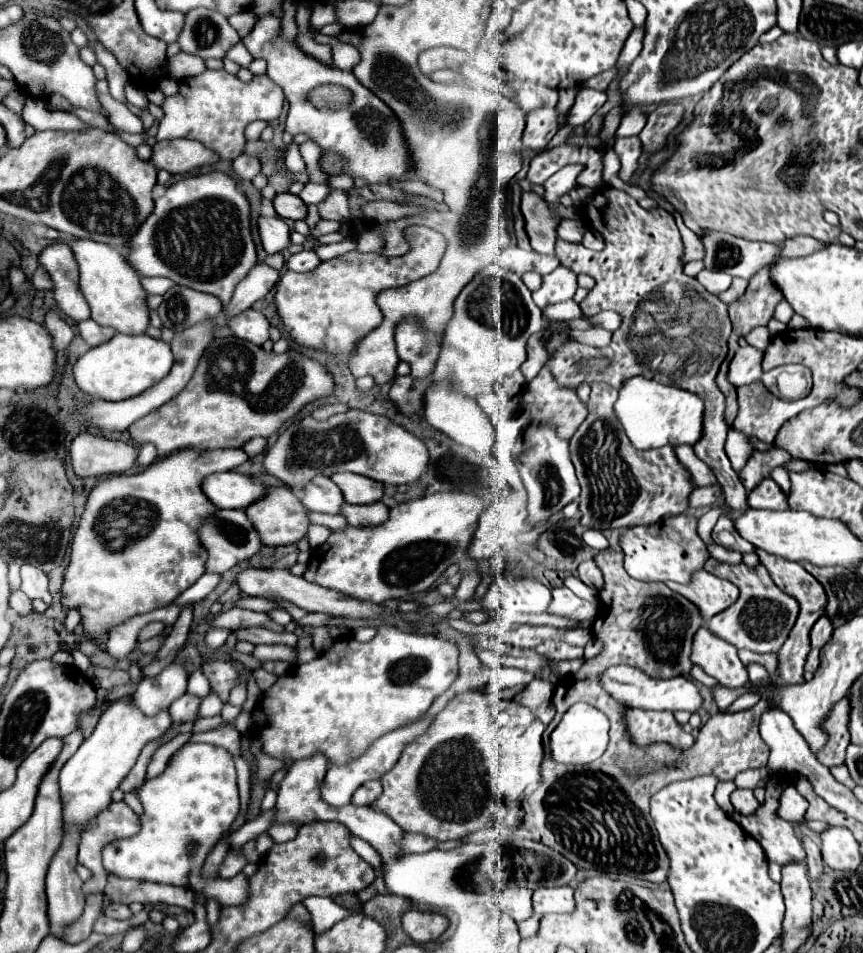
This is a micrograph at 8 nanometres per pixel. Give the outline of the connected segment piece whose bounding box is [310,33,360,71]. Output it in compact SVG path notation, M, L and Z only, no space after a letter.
M310 33L310 35L312 35L312 39L316 43L326 43L326 45L332 47L332 59L334 59L334 65L338 69L350 71L360 61L360 53L358 53L356 47L346 45L346 43L340 43L336 37L326 37L322 33Z

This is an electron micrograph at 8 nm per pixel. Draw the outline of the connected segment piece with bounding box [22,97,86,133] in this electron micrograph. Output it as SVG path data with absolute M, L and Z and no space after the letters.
M36 97L26 99L22 119L28 125L32 125L36 129L36 133L49 129L79 131L86 128L86 125L76 115L72 115L68 111L52 111L46 107L46 103L42 99L36 99Z

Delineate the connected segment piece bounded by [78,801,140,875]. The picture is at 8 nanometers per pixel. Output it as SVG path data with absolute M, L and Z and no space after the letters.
M124 801L110 803L84 827L80 835L78 863L88 867L92 875L106 875L106 869L102 867L100 859L102 847L118 837L130 837L138 829L138 815Z

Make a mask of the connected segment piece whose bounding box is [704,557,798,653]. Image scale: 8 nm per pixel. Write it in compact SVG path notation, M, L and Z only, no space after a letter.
M708 559L704 565L706 571L720 579L728 579L740 589L738 601L732 603L726 611L714 615L706 627L718 635L720 639L732 643L736 649L750 649L754 653L776 653L784 645L784 639L788 637L790 629L796 623L798 617L798 603L790 595L784 595L772 581L768 581L768 571L758 565L756 569L748 569L744 563L732 567L726 563L720 563L716 559Z

